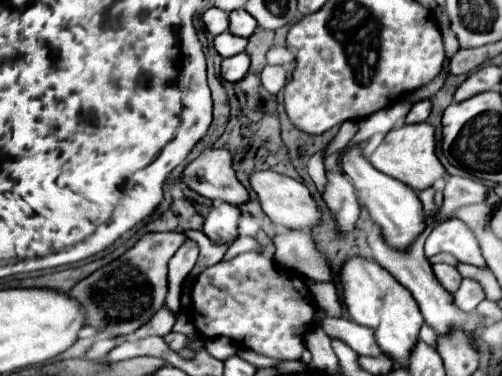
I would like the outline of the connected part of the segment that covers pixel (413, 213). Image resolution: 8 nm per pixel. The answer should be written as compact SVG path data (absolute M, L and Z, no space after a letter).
M348 147L342 153L340 167L350 177L352 185L356 189L356 195L368 209L372 221L382 229L386 243L396 249L410 247L414 243L414 239L418 239L418 235L426 229L424 227L424 209L422 209L418 195L408 185L400 183L398 179L388 177L388 175L380 173L378 169L374 169L370 165L370 161L362 155L360 147Z

